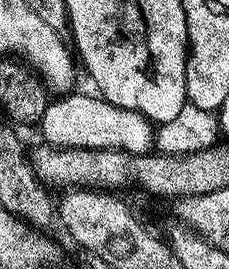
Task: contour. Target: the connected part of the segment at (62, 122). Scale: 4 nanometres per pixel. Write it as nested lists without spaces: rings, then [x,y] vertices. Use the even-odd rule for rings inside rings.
[[[73,91],[50,100],[39,124],[42,140],[54,147],[125,151],[132,155],[148,155],[154,150],[156,128],[145,115],[111,105],[101,96],[93,95]]]

